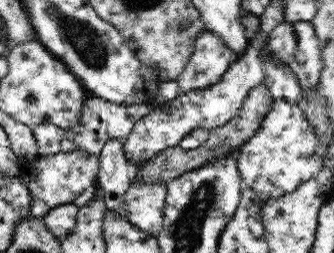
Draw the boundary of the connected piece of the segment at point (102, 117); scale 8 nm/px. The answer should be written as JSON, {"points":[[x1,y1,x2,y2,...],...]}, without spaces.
{"points":[[90,93,86,94,84,99,84,108,82,108,82,114,78,118,78,124,71,129,66,129,65,135,75,144,77,148,85,150,88,154,94,156,100,156,100,150,104,148,104,142,110,140,110,138,116,138,118,140,124,139,130,132,132,132,134,126,142,121,147,115,150,115,156,105,148,106,146,104,130,104,121,106,115,104,106,99,100,98]]}

